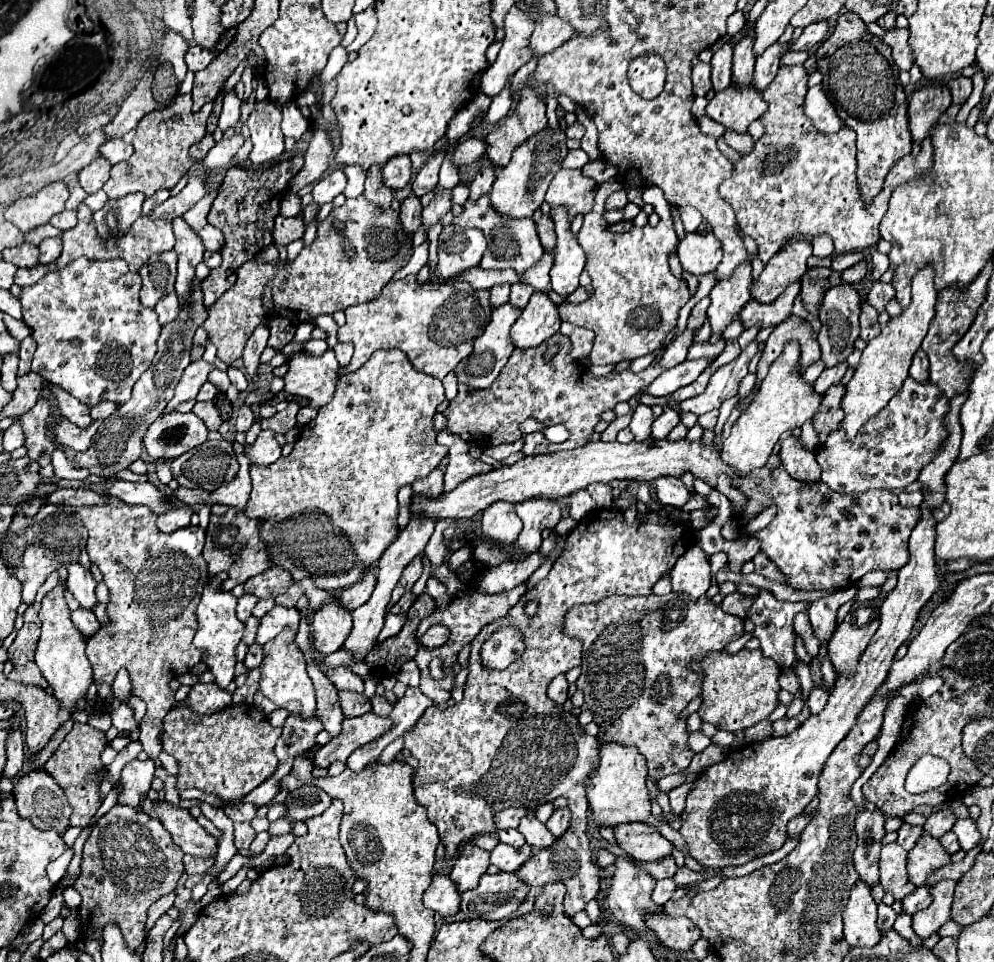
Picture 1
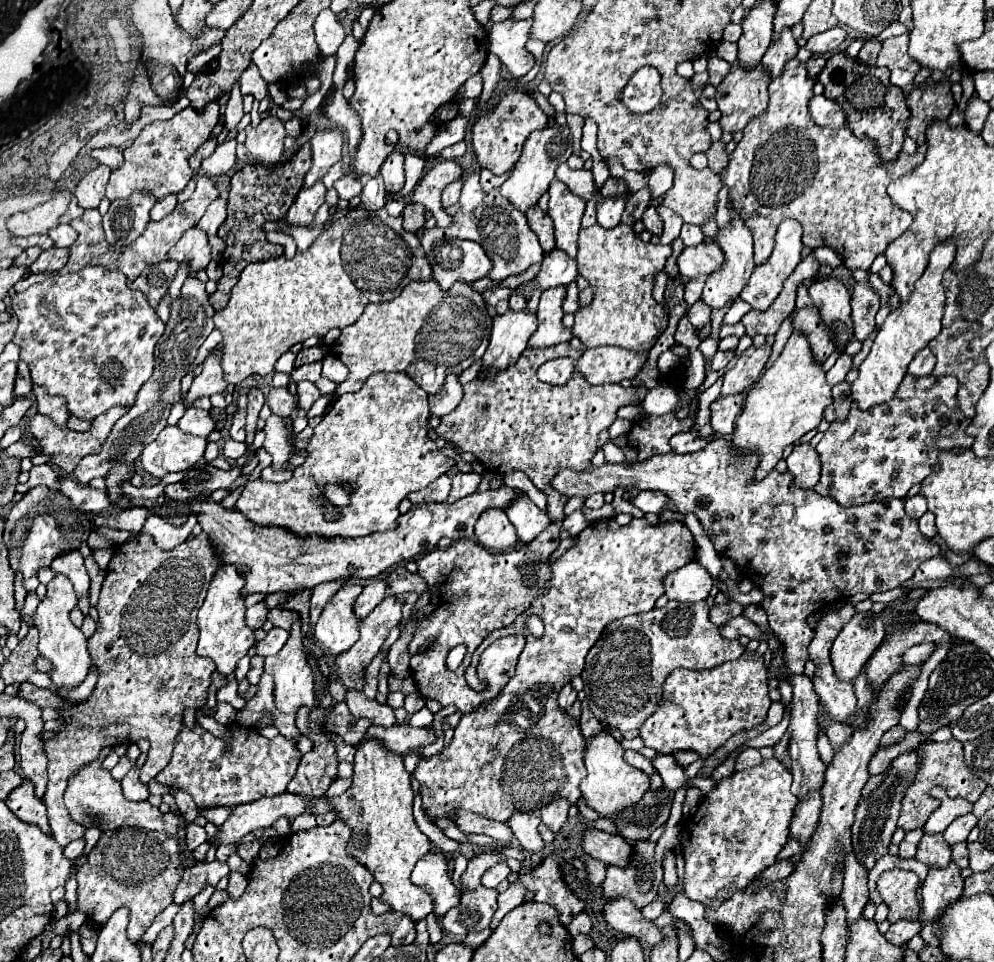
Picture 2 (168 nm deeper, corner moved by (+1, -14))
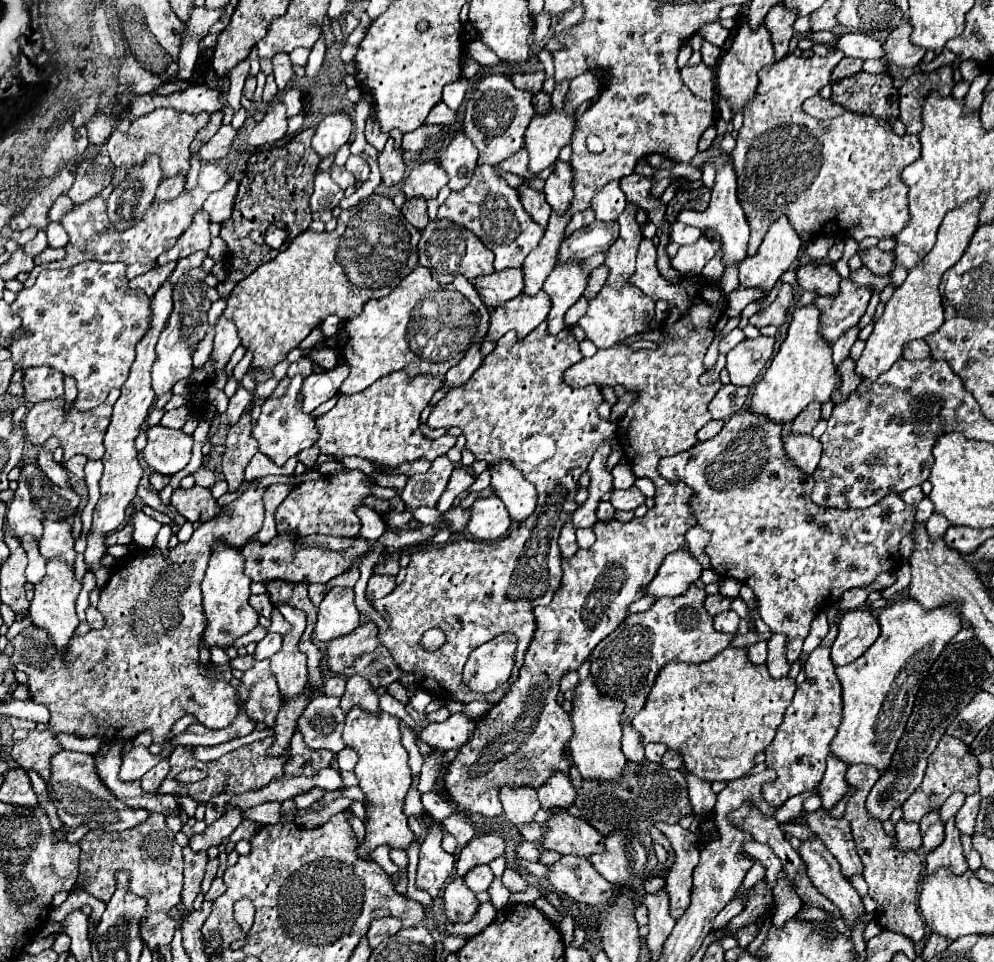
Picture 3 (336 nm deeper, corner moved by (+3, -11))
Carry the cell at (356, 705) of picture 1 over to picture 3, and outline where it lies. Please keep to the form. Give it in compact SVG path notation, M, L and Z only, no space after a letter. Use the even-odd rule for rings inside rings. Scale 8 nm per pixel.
M325 693L317 695L307 709L301 713L297 729L309 749L327 749L339 753L345 743L341 739L345 725L345 713L339 707L339 697L329 697Z

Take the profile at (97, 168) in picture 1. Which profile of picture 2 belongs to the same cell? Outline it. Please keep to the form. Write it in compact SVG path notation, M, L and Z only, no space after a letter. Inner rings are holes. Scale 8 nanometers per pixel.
M101 164L81 178L81 182L75 188L75 196L77 196L77 202L81 208L97 208L99 206L101 198L105 196L109 172L111 170Z

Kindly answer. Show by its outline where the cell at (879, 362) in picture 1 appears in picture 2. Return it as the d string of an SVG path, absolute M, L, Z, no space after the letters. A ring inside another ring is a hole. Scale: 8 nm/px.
M953 242L939 244L931 252L929 266L925 268L923 276L917 280L909 302L901 304L895 312L891 312L885 324L881 326L881 330L877 332L871 352L859 366L859 376L851 386L851 400L861 410L869 410L871 406L889 402L895 396L901 380L905 378L907 366L913 360L913 356L941 332L941 318L943 318L943 304L945 304L941 280L943 280L943 272L951 266L953 258L955 258Z

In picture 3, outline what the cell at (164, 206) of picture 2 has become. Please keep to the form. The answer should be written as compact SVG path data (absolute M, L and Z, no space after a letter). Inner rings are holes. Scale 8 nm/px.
M175 175L175 177L167 177L167 179L161 179L159 187L157 187L157 195L155 195L155 201L171 201L175 199L181 191L185 189L185 175Z

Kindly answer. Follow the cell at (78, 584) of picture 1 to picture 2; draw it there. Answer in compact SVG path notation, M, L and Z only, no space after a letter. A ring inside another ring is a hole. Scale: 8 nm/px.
M77 550L61 554L57 560L53 560L51 570L59 572L59 574L65 574L73 582L77 598L83 598L89 592L89 574L85 570L83 556Z

